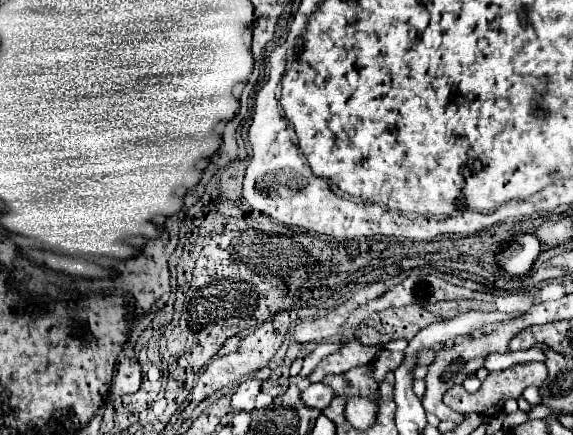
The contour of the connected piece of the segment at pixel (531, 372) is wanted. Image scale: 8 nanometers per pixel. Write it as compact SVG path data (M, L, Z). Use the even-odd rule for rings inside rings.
M533 362L533 364L517 364L517 366L511 366L509 370L503 370L503 372L489 372L489 376L483 380L479 392L475 394L469 394L463 386L453 386L447 394L445 394L445 404L451 406L453 410L457 412L477 412L481 416L495 416L495 414L501 414L503 412L503 404L507 398L519 398L521 392L527 388L527 386L541 386L547 378L547 368L545 364L541 362Z

